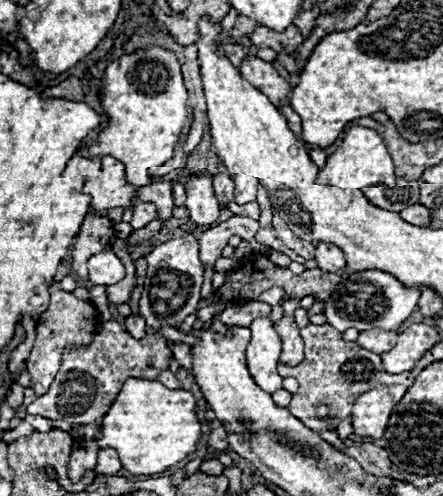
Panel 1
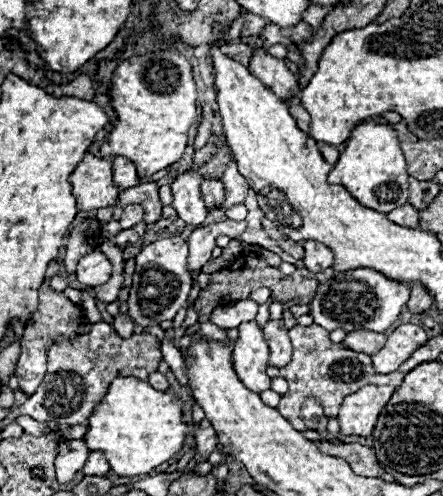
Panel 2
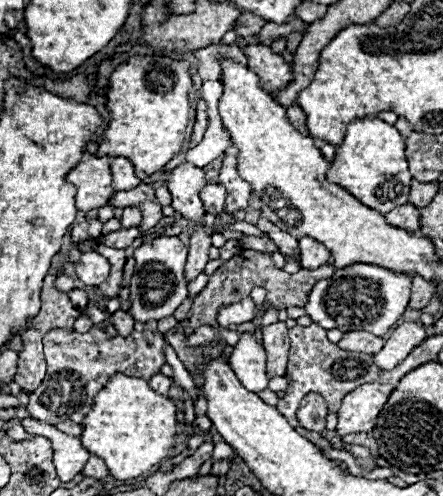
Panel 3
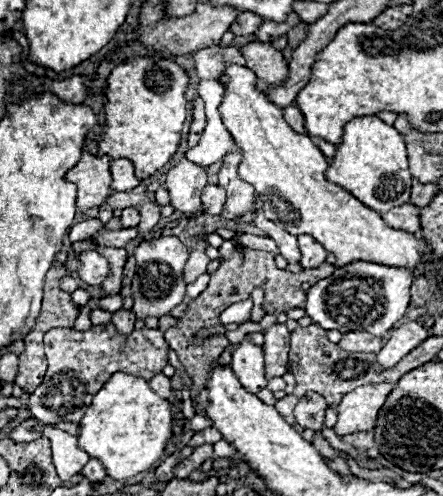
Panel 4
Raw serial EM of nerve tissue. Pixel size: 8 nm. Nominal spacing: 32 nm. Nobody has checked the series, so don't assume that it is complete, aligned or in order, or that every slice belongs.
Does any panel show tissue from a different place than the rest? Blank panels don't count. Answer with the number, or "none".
none

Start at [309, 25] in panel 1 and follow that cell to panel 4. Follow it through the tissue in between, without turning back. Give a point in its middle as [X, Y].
[309, 12]

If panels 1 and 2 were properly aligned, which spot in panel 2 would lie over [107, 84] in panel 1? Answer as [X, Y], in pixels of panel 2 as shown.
[118, 83]

